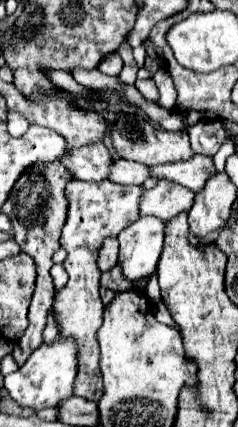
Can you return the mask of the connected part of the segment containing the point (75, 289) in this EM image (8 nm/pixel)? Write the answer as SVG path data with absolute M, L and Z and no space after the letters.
M70 180L66 186L68 212L60 236L60 246L68 252L62 264L64 270L68 272L68 282L64 288L56 290L52 310L60 328L58 336L60 338L72 336L78 344L78 376L74 382L74 396L92 402L96 402L104 394L100 368L98 368L100 352L96 344L96 330L102 324L104 304L98 296L100 270L96 266L96 256L106 236L118 236L120 230L128 228L132 222L140 218L136 212L136 200L140 200L140 192L144 192L142 186L120 186L120 184L112 184L110 180L102 180L102 182Z

